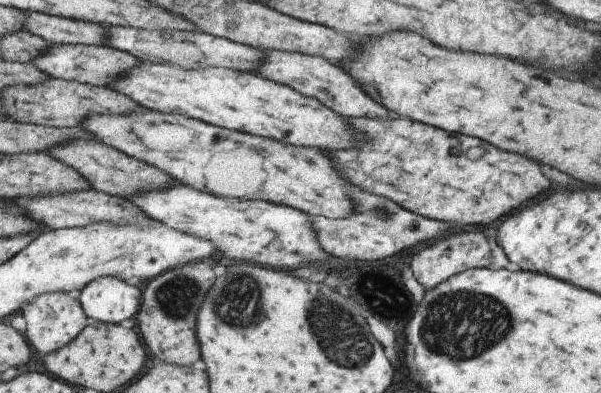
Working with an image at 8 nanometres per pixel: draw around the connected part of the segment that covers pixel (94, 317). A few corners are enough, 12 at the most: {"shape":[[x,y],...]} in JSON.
{"shape":[[101,277],[79,300],[92,321],[138,315],[141,286]]}

